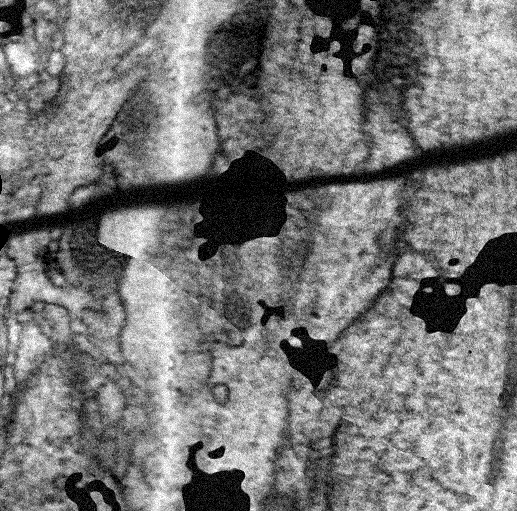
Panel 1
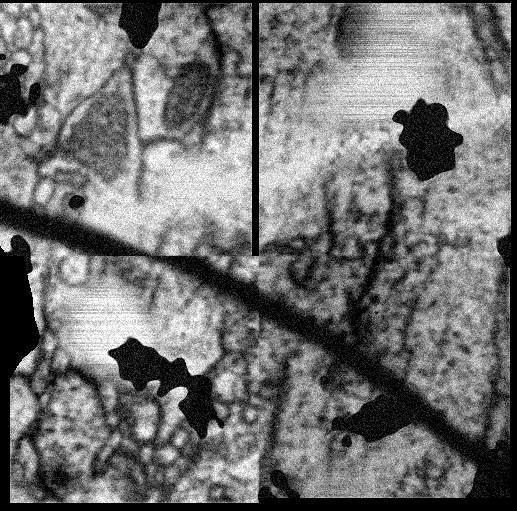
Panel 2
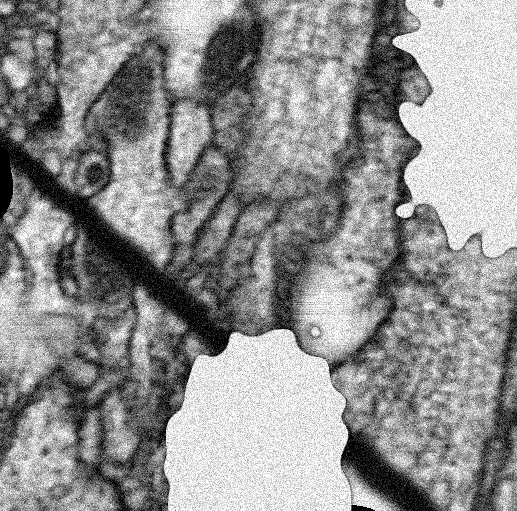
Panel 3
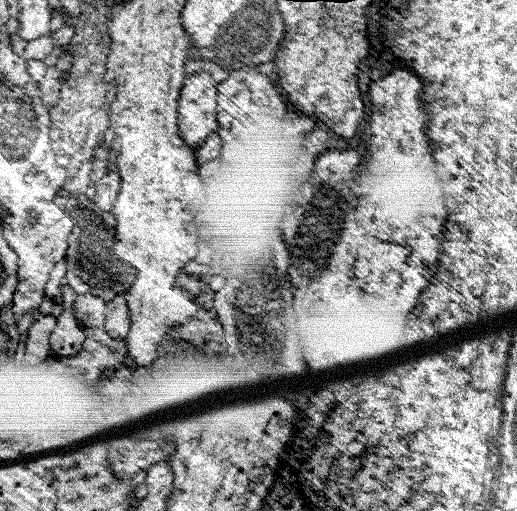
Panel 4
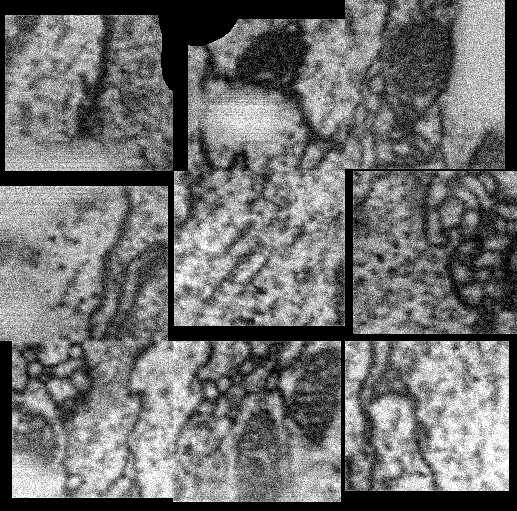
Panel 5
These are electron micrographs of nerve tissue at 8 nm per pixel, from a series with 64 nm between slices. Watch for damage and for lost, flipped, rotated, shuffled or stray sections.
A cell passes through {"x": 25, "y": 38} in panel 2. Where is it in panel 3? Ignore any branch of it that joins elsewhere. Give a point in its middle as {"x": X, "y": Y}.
{"x": 44, "y": 42}

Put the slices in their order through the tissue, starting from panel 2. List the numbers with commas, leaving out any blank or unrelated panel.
2, 3, 1, 5, 4

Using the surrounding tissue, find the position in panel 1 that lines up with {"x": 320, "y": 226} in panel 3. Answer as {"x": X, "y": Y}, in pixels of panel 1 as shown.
{"x": 325, "y": 192}

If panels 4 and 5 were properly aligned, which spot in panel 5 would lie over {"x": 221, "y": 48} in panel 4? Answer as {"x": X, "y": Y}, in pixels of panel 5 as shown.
{"x": 247, "y": 69}

